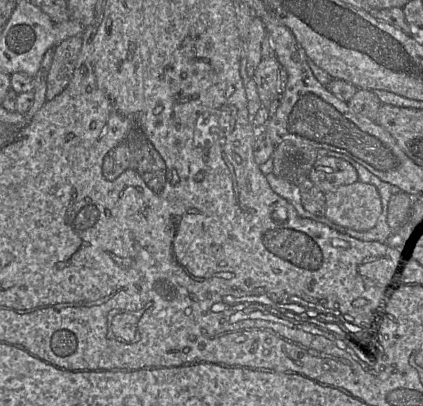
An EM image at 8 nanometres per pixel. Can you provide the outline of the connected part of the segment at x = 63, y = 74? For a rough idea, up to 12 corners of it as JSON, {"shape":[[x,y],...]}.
{"shape":[[82,35],[55,47],[47,77],[47,101],[69,84]]}

